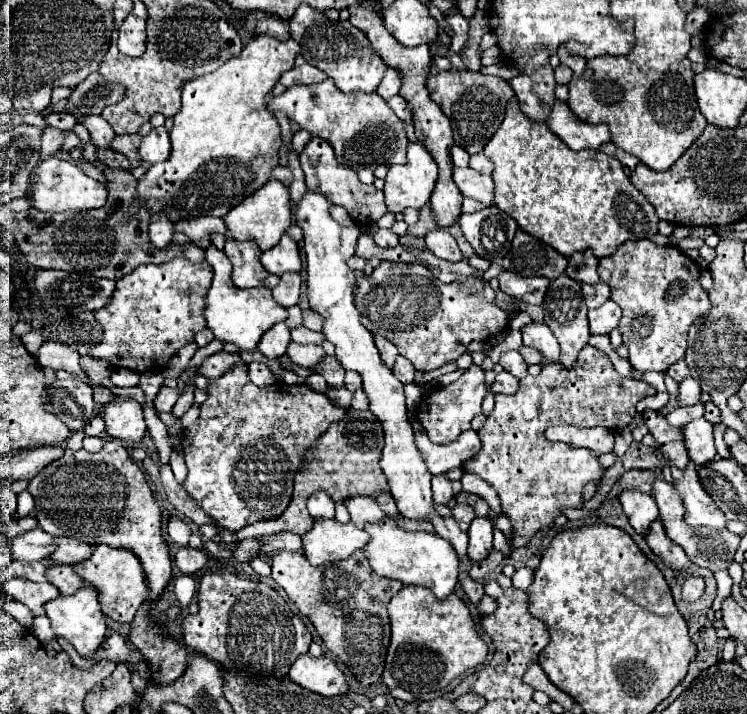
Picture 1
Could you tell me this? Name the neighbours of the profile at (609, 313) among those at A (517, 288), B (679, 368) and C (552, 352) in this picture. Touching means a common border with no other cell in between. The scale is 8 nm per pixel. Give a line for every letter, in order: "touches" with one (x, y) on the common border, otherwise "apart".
A: apart
B: apart
C: apart

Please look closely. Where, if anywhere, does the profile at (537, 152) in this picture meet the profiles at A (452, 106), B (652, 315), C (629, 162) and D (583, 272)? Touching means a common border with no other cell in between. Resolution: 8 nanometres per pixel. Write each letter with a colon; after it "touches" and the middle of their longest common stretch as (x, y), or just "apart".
A: touches (499, 124)
B: touches (623, 243)
C: touches (619, 163)
D: touches (583, 250)

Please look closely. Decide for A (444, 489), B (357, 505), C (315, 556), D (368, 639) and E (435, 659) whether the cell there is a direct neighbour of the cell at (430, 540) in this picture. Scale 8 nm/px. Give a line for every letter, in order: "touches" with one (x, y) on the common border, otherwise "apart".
A: apart
B: touches (375, 522)
C: touches (369, 538)
D: touches (379, 574)
E: touches (430, 590)

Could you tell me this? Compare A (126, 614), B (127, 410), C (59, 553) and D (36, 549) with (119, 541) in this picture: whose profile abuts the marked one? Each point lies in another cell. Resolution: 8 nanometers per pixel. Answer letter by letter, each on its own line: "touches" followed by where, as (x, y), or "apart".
A: touches (137, 557)
B: touches (120, 440)
C: touches (76, 538)
D: touches (45, 531)

